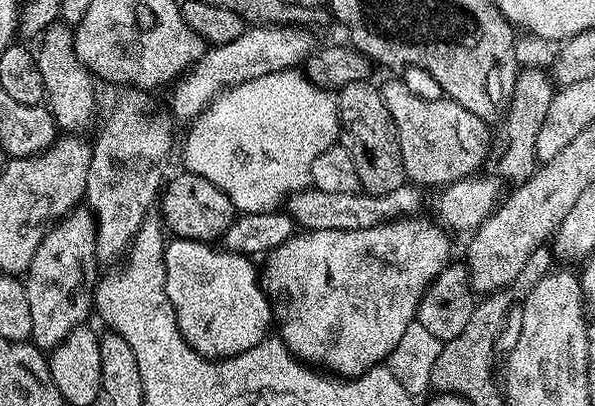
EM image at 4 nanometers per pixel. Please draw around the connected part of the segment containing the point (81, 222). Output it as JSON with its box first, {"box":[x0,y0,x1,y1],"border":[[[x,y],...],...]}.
{"box":[23,206,99,350],"border":[[[78,206],[74,208],[72,212],[66,214],[62,220],[58,220],[57,223],[45,233],[28,272],[24,273],[23,276],[23,283],[27,290],[27,306],[31,306],[31,340],[38,348],[42,350],[52,350],[57,348],[63,342],[63,338],[67,338],[67,334],[71,334],[71,330],[82,327],[82,325],[88,321],[85,319],[88,318],[89,311],[92,313],[95,308],[95,289],[99,283],[99,273],[97,274],[97,268],[99,269],[99,261],[97,259],[97,222],[88,207]]]}

